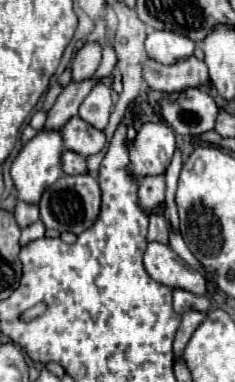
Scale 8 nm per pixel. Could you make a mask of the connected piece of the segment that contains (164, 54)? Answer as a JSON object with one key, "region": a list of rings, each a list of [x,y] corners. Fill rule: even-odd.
{"region":[[[153,30],[145,42],[149,58],[161,64],[175,64],[179,60],[189,58],[195,52],[195,42],[187,40],[187,36],[179,36],[167,30]]]}

